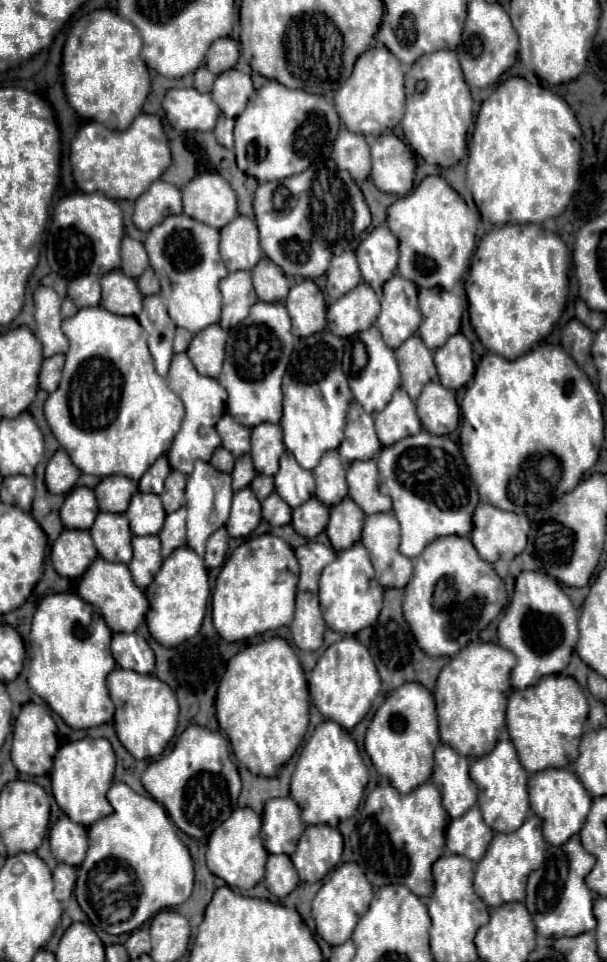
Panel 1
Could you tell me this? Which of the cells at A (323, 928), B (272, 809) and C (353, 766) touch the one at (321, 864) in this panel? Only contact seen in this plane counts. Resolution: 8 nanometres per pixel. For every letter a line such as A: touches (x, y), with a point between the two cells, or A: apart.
A: touches (331, 870)
B: touches (298, 841)
C: touches (323, 825)

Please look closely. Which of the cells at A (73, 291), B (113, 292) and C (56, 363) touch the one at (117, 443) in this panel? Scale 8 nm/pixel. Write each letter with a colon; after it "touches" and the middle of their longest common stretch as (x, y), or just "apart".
A: touches (89, 306)
B: touches (114, 312)
C: touches (61, 375)

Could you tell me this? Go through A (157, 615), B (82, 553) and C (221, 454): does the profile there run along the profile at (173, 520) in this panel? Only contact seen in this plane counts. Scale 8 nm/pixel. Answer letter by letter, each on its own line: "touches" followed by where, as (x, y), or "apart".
A: touches (174, 550)
B: apart
C: apart

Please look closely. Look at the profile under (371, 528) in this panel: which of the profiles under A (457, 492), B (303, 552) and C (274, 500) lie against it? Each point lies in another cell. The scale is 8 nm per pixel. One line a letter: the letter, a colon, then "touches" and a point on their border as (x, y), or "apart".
A: touches (399, 537)
B: apart
C: apart

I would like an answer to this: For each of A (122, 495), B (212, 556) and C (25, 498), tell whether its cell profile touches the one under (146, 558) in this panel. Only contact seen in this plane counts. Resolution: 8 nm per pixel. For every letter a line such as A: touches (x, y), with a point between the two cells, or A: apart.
A: apart
B: apart
C: apart

